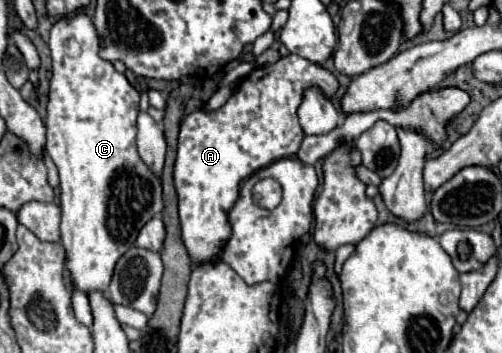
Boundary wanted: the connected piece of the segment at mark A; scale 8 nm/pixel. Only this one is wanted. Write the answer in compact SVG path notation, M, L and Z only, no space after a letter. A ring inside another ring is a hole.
M288 55L270 67L256 67L220 109L206 111L202 107L180 121L174 184L178 191L182 239L194 267L200 261L216 259L224 241L230 237L226 213L238 199L240 181L276 159L298 153L304 131L298 123L296 109L308 85L318 85L328 97L338 89L338 81L330 71L304 57Z

